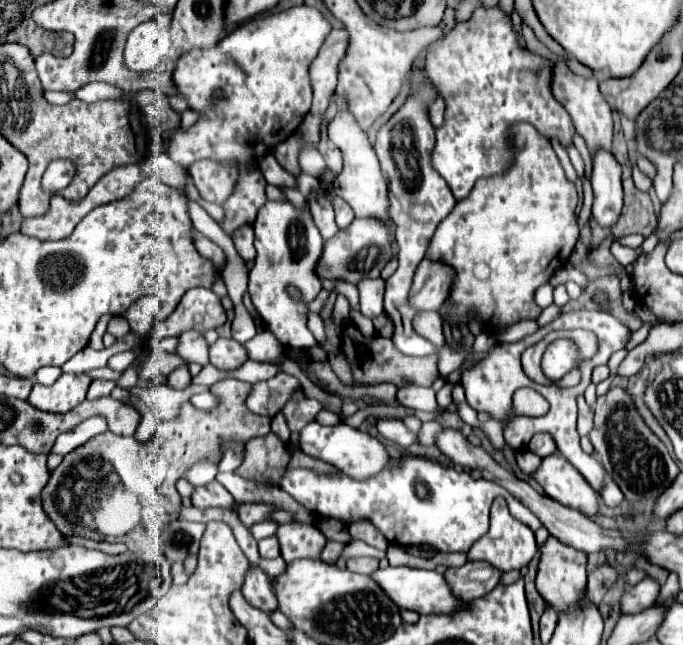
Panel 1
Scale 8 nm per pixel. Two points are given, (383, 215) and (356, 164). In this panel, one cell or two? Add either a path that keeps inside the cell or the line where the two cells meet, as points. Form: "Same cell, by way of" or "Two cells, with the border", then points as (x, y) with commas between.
Same cell, by way of (368, 190)

